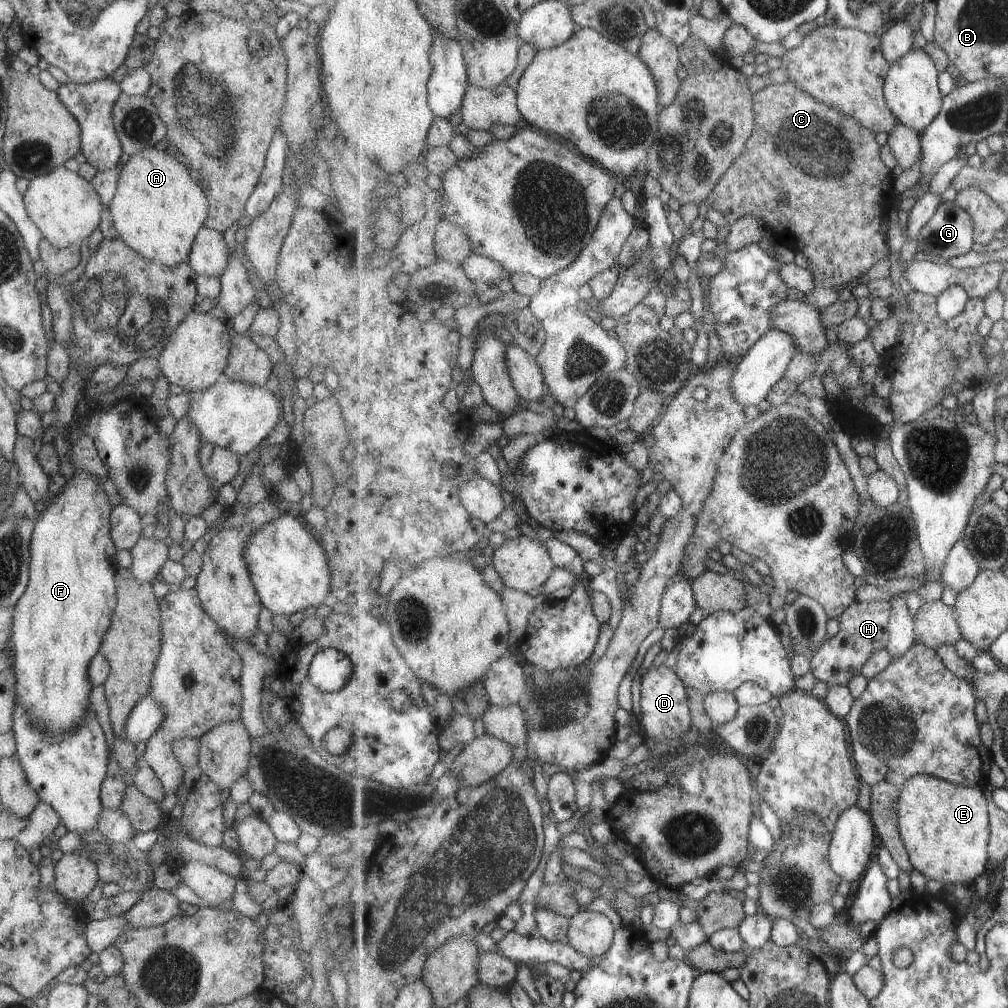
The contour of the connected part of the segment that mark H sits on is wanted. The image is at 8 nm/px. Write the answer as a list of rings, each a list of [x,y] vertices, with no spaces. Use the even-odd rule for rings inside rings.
[[[855,600],[838,617],[839,631],[837,634],[826,641],[811,658],[811,672],[814,678],[829,686],[848,686],[858,674],[863,672],[866,662],[873,654],[888,648],[890,616],[890,601],[873,600],[865,603]]]

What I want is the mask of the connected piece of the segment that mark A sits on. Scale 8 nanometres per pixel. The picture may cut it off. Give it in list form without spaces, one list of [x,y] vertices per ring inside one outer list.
[[[149,146],[129,156],[117,178],[115,194],[107,208],[111,213],[118,237],[131,250],[141,254],[143,258],[159,262],[160,265],[174,266],[186,258],[197,230],[204,225],[203,222],[207,218],[208,200],[201,188],[190,178],[182,160],[178,161],[165,150]]]

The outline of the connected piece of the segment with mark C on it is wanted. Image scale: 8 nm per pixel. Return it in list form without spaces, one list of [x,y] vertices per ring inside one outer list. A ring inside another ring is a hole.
[[[793,80],[755,92],[754,111],[756,125],[746,149],[715,186],[707,204],[720,212],[730,225],[743,216],[762,218],[767,228],[779,236],[779,244],[807,260],[807,268],[813,272],[817,287],[837,290],[889,258],[887,230],[882,232],[881,224],[891,209],[889,199],[894,192],[895,176],[881,160],[881,144],[877,142],[875,132],[863,128],[839,108],[829,108],[815,100]],[[805,174],[815,180],[803,180]],[[782,194],[786,196],[783,202]]]

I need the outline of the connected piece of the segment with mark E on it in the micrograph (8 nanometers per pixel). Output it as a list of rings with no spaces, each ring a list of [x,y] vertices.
[[[917,775],[900,786],[899,832],[914,868],[928,880],[971,886],[990,864],[990,803],[983,788],[959,786],[929,775]]]

